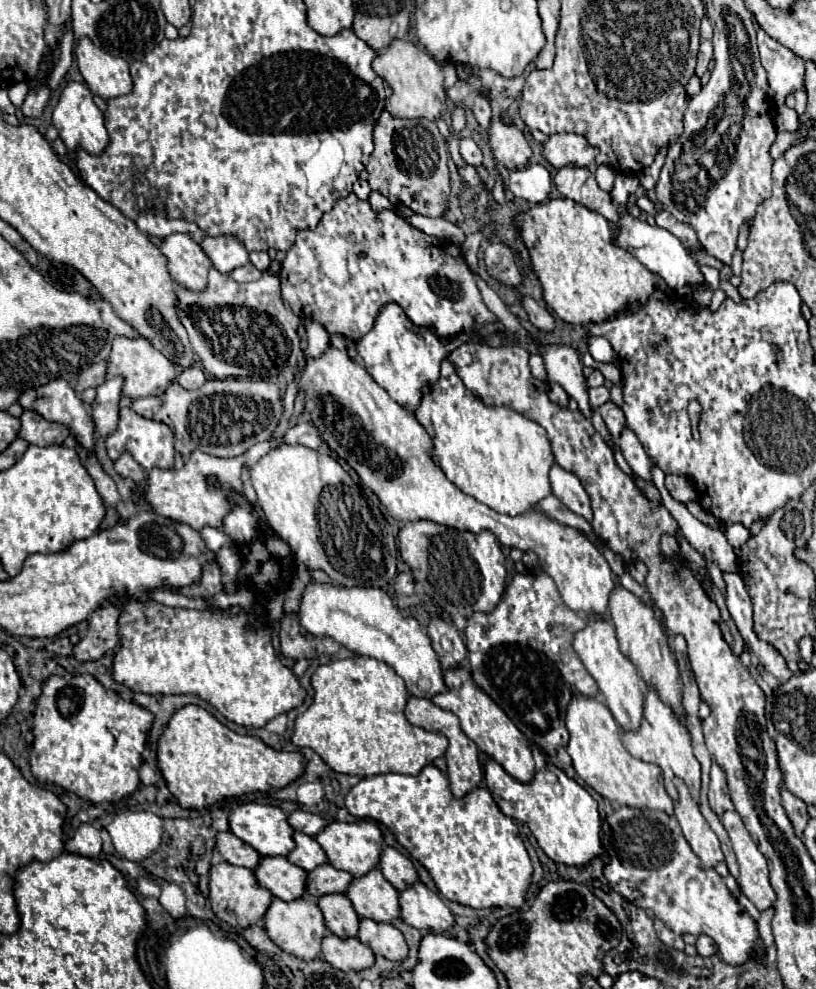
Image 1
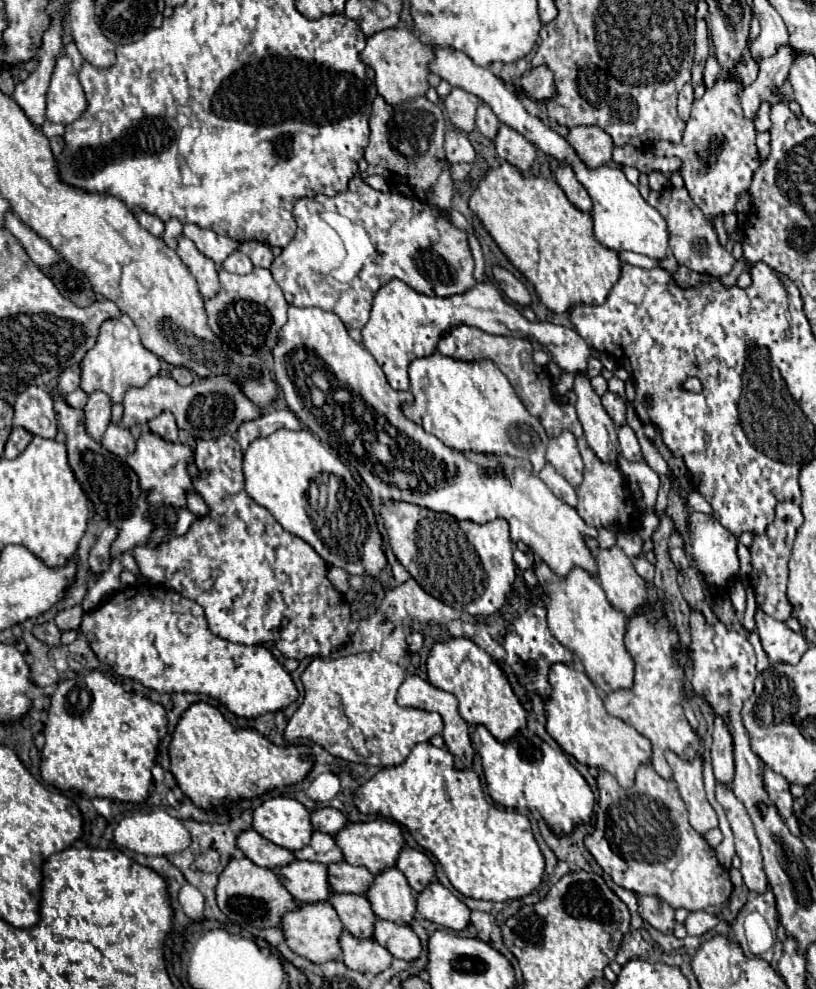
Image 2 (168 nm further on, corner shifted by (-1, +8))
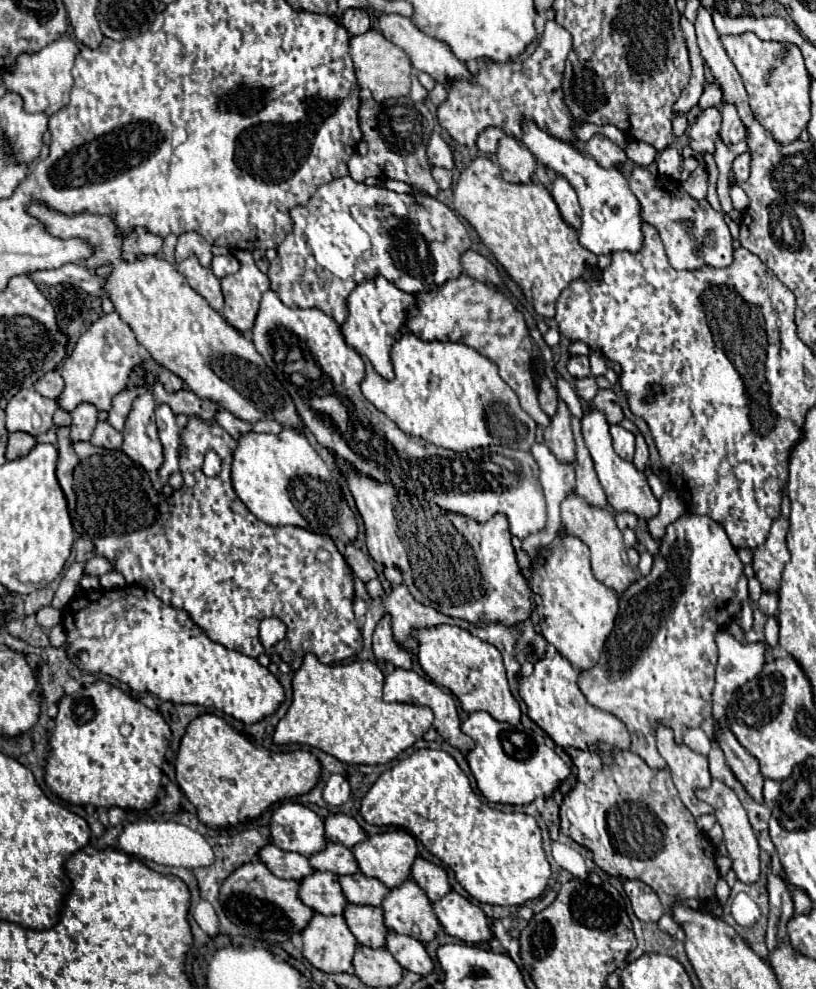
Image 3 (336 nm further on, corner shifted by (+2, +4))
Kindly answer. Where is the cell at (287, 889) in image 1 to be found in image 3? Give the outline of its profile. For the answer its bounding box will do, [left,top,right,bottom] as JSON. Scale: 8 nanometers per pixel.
[299,871,349,915]

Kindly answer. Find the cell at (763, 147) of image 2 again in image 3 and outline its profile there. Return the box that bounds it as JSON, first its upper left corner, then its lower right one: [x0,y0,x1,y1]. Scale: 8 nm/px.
[733,153,751,183]

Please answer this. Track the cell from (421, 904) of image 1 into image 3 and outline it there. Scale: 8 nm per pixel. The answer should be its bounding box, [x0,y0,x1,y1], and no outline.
[433,891,493,943]

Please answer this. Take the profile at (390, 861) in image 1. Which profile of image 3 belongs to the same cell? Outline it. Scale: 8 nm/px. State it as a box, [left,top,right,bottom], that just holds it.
[411,859,451,903]

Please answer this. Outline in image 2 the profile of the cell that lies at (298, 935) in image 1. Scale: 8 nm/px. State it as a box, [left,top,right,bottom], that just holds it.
[280,901,344,963]

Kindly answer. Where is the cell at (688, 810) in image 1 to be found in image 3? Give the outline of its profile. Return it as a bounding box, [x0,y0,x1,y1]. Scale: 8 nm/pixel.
[657,725,713,815]

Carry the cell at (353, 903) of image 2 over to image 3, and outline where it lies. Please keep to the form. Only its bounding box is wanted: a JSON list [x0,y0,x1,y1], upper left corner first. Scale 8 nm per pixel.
[345,905,389,949]

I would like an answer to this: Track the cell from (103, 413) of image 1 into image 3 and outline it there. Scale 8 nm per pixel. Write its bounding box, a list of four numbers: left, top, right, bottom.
[71,403,97,441]

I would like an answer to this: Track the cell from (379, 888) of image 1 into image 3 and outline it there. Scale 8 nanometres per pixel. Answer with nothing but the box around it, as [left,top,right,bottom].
[381,879,441,943]

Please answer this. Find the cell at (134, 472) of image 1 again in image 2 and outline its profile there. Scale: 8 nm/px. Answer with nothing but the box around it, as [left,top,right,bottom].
[102,423,136,457]

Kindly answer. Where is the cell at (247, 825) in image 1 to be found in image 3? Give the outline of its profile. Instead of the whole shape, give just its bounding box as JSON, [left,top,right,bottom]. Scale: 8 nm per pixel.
[271,803,325,857]

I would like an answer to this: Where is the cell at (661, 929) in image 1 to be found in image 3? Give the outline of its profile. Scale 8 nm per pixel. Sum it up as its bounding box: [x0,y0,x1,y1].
[623,879,665,921]

